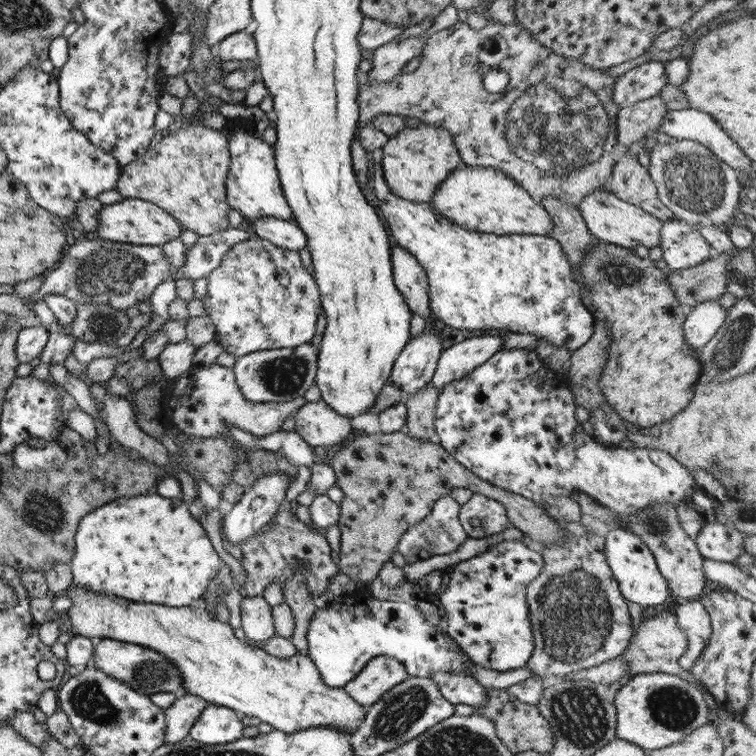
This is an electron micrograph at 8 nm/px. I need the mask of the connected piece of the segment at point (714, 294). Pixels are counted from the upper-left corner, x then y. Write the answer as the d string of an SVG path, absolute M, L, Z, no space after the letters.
M719 253L717 258L705 259L695 266L666 273L667 282L685 312L699 302L717 300L726 291L727 264L727 256Z

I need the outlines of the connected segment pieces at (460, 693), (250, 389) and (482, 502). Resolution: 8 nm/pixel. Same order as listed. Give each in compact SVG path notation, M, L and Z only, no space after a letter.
M435 672L428 678L449 704L467 704L475 708L485 703L485 689L465 673Z
M311 342L299 344L295 348L249 352L249 354L236 357L231 370L243 400L257 403L285 402L303 396L307 388L314 384L317 354Z
M475 493L460 505L458 521L468 537L490 540L497 538L509 525L505 508L497 500Z

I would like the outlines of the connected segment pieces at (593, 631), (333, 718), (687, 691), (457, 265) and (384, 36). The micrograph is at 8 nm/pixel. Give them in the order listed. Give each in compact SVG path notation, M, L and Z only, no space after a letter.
M587 529L582 536L565 533L563 539L549 545L534 546L543 558L539 575L525 587L525 602L528 604L533 651L525 667L535 678L565 677L584 669L593 668L621 655L632 635L631 618L625 599L619 592L604 555L604 537Z
M75 585L63 594L73 604L67 609L72 634L95 641L108 638L141 644L142 648L159 653L178 671L185 695L258 718L285 733L335 726L351 734L363 720L361 706L351 701L342 688L328 688L321 683L307 655L274 658L262 650L261 644L249 643L227 623L213 619L205 609L137 604Z
M663 672L635 674L614 695L616 736L645 752L675 744L710 721L702 693L677 676Z
M381 149L371 151L373 172L371 188L379 200L381 216L397 245L409 252L425 272L429 286L430 312L441 323L459 330L487 330L496 328L508 333L525 333L541 338L545 343L565 348L570 352L583 346L593 334L595 320L580 299L579 285L574 281L571 265L560 245L550 237L509 234L497 236L459 227L438 216L427 203L410 202L392 194L385 183L381 169Z
M362 15L362 23L357 34L357 45L361 50L372 51L378 46L393 41L395 36L403 32L403 29L399 25L384 23Z

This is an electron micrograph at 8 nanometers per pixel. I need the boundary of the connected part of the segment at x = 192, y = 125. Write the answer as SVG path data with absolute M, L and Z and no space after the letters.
M195 120L181 121L177 130L149 145L149 150L141 158L122 166L117 185L123 199L137 199L151 202L169 214L179 225L198 236L209 236L215 232L230 228L227 221L229 206L225 199L225 174L229 166L228 144L226 136L217 129L206 127Z

